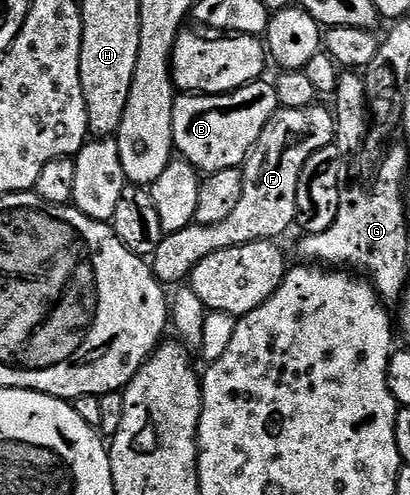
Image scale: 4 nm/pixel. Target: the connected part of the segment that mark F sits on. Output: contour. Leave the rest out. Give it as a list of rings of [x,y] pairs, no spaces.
[[[320,105],[289,109],[284,107],[265,125],[261,137],[247,156],[243,172],[243,196],[237,209],[217,225],[192,225],[172,235],[164,234],[161,245],[150,256],[151,272],[164,285],[179,285],[205,257],[221,249],[240,247],[262,239],[278,240],[296,222],[297,185],[305,161],[323,147],[332,146],[335,137],[335,116]]]

